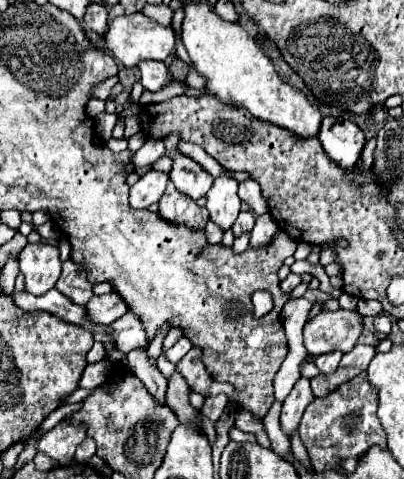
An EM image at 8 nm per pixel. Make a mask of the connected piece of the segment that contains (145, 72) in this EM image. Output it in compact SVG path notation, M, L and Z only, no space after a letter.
M142 61L138 65L138 69L140 69L140 75L142 75L140 83L142 83L144 91L158 91L168 81L174 81L168 67L164 63L160 63L160 61Z

